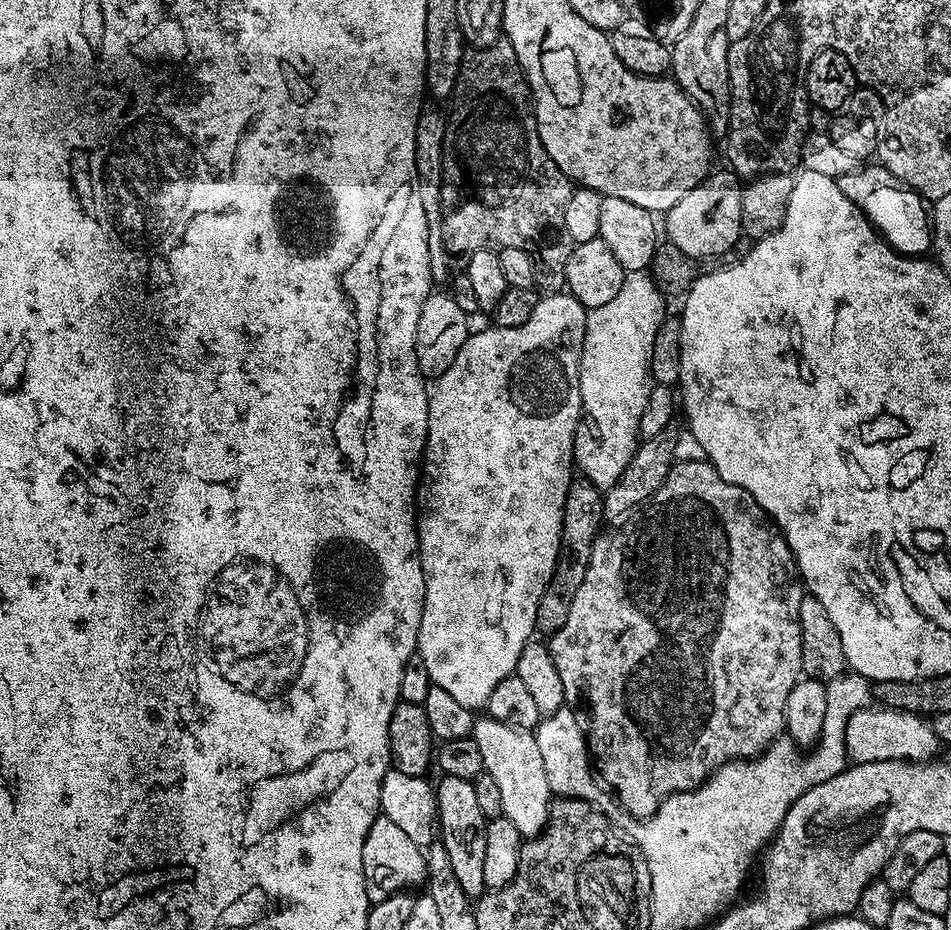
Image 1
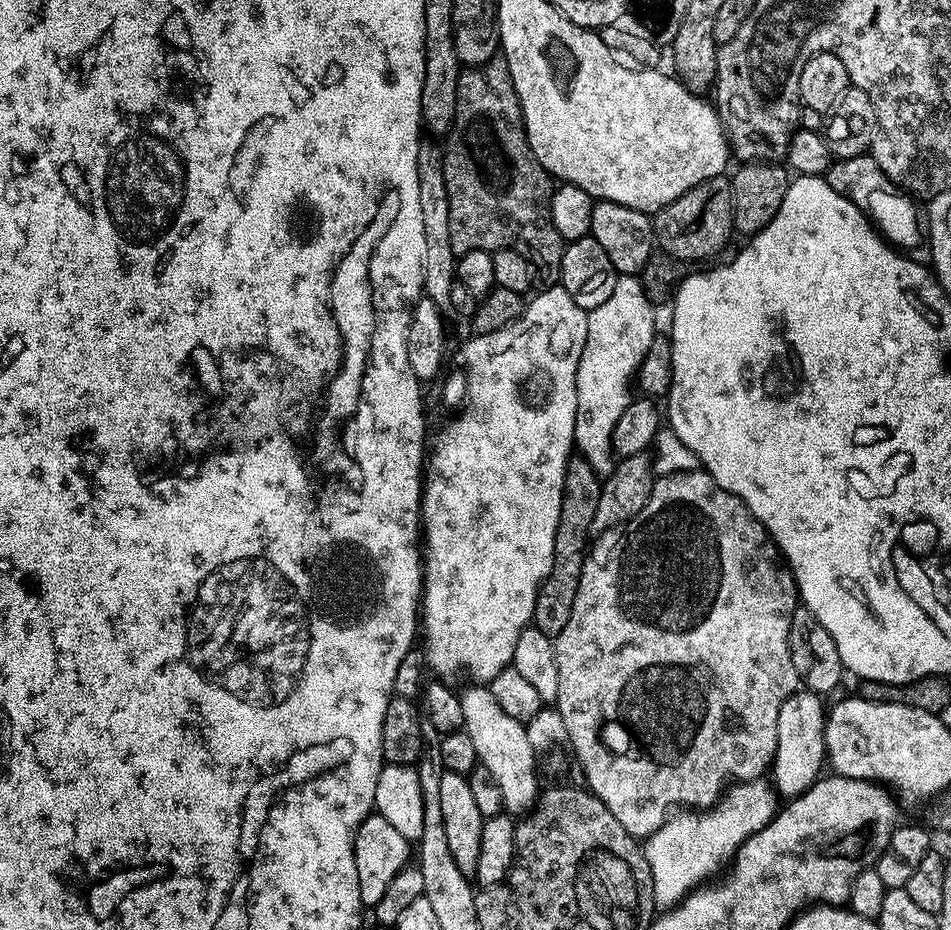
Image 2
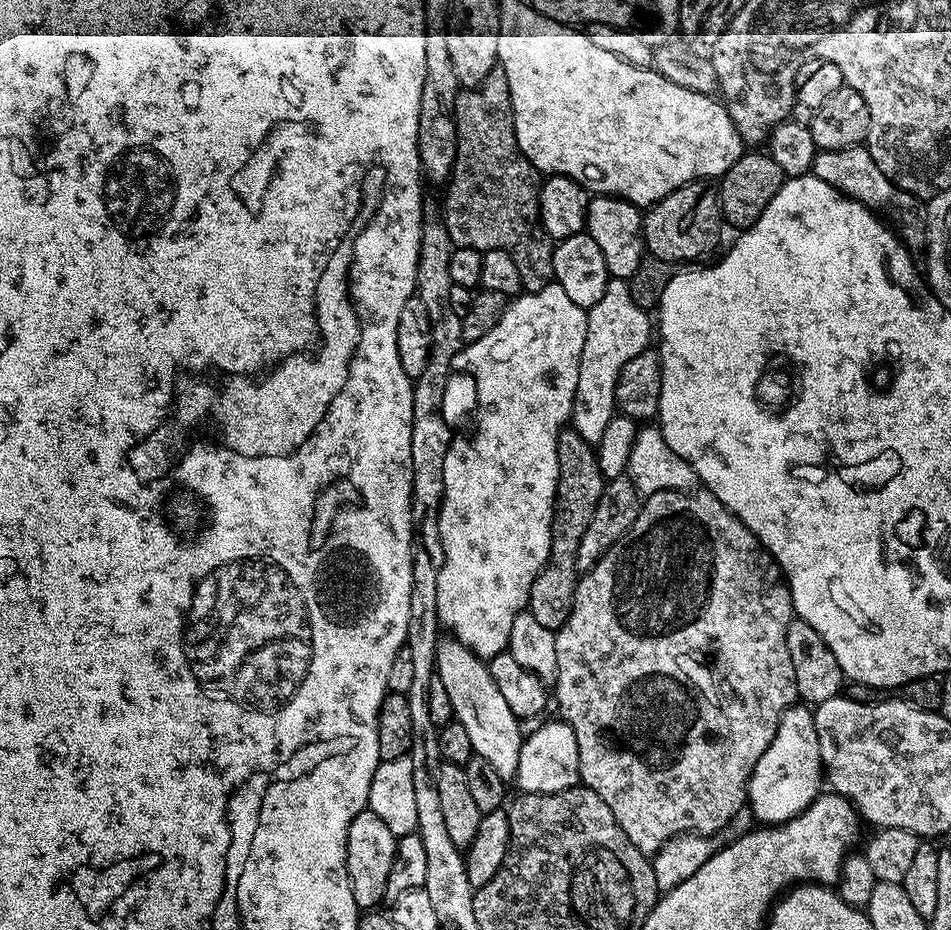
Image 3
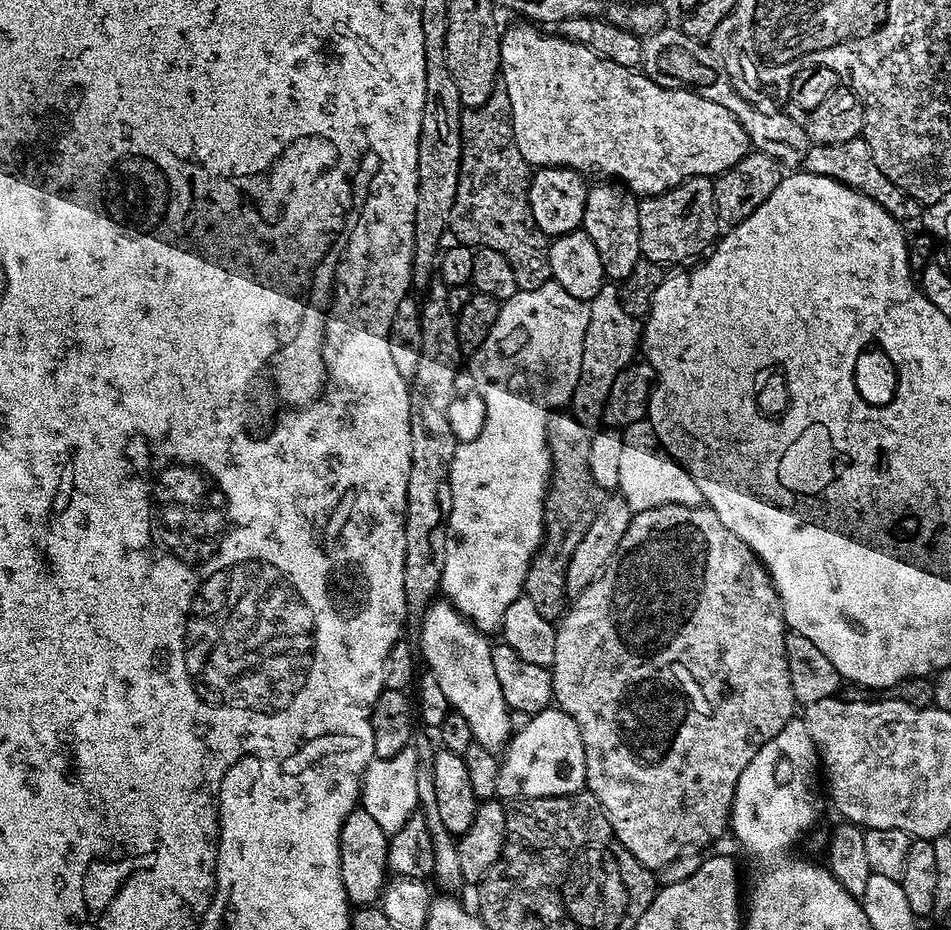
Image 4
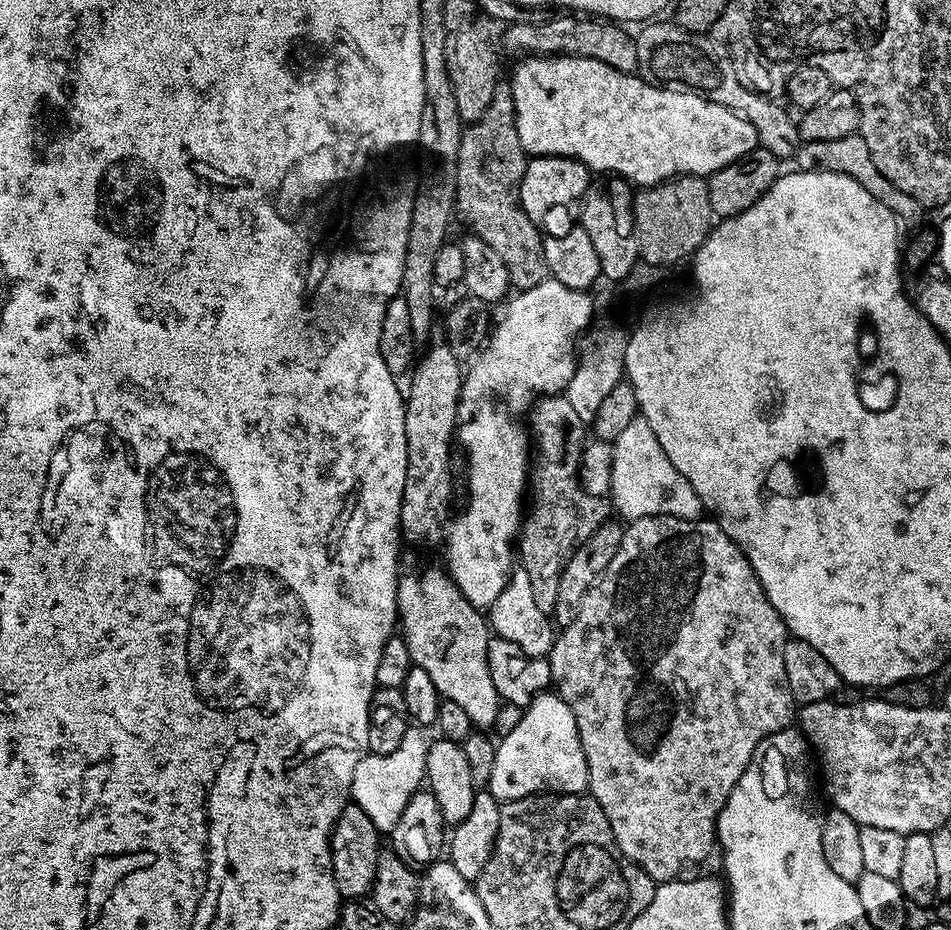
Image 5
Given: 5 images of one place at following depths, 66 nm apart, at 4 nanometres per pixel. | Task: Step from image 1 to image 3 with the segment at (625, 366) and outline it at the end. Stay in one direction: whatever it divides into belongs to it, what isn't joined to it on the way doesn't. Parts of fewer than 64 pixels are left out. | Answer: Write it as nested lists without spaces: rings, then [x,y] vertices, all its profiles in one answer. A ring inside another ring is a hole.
[[[615,278],[609,279],[606,294],[602,294],[602,298],[598,298],[598,302],[594,302],[594,306],[587,309],[587,313],[586,342],[582,346],[582,358],[578,366],[578,390],[574,394],[570,424],[578,434],[582,434],[582,438],[586,438],[588,444],[596,446],[602,438],[602,434],[605,433],[606,426],[618,412],[616,406],[618,374],[622,374],[622,366],[626,366],[626,362],[630,362],[630,358],[642,354],[649,347],[648,339],[651,336],[653,339],[654,324],[653,321],[652,324],[648,321],[649,313],[640,308],[638,302],[634,302],[631,283]]]

